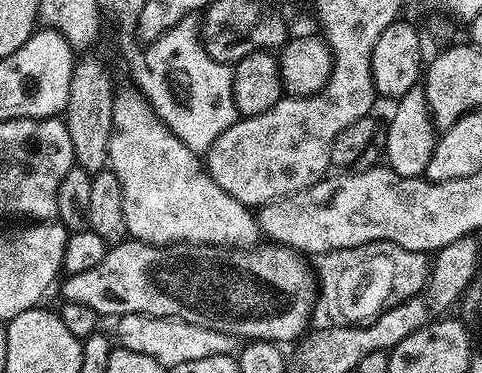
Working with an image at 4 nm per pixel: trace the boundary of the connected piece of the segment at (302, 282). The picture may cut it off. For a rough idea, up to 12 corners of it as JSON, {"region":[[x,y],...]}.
{"region":[[126,239],[60,296],[296,342],[317,277],[288,245]]}

